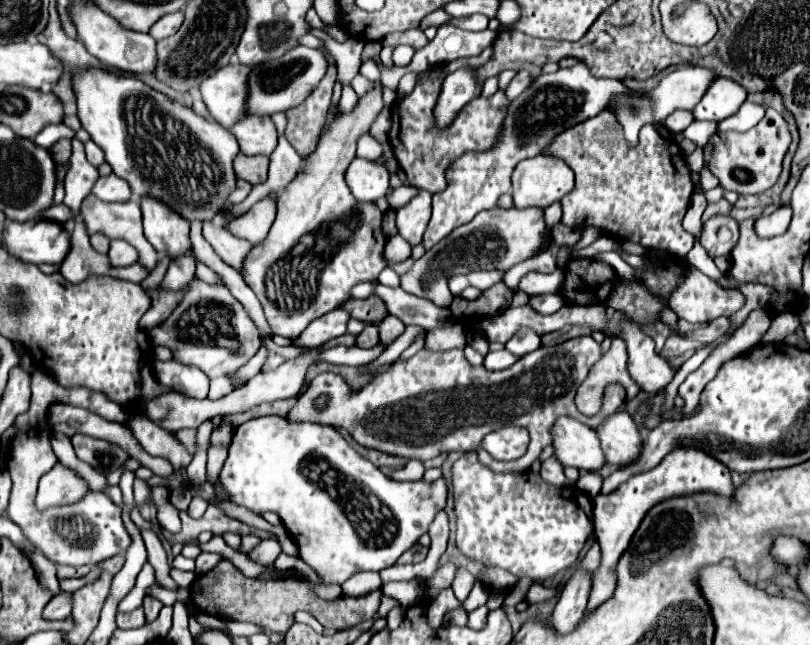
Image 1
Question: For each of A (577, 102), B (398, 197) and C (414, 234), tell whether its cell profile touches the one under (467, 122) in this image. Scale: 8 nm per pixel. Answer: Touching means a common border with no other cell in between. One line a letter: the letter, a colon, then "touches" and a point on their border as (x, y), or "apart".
A: touches (475, 151)
B: touches (415, 185)
C: touches (427, 191)

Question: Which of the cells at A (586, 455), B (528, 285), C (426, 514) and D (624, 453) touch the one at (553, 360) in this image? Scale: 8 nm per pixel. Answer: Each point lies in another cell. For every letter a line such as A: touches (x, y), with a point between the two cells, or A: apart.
A: touches (571, 417)
B: apart
C: touches (312, 422)
D: touches (608, 415)

